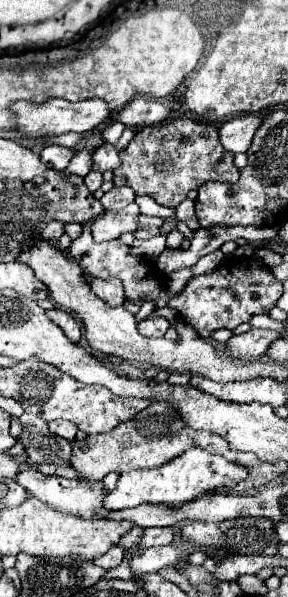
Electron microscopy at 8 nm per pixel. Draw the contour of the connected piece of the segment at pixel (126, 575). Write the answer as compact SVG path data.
M123 559L123 563L115 569L109 569L109 573L105 575L105 579L133 579L131 569L127 567L127 559Z

